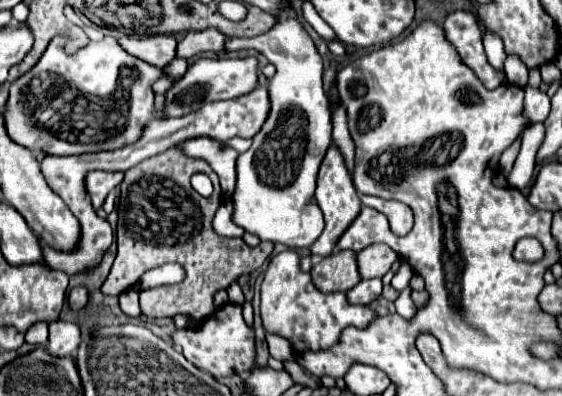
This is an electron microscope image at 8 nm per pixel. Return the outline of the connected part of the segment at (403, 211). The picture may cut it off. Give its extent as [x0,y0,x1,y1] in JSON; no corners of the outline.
[360,196,414,236]

